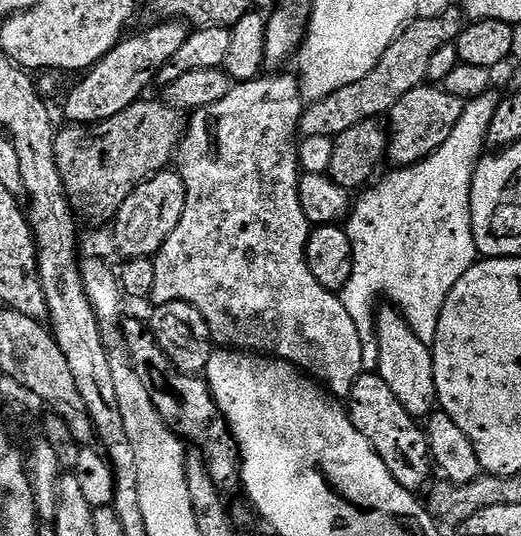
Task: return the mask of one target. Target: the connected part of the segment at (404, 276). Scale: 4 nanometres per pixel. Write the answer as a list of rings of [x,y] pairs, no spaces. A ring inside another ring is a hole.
[[[489,90],[478,98],[467,101],[462,118],[458,118],[458,126],[454,126],[450,138],[442,142],[437,152],[430,154],[425,160],[419,160],[417,164],[397,167],[392,170],[396,172],[390,173],[389,176],[381,175],[375,183],[359,193],[360,200],[358,196],[346,221],[346,231],[352,247],[350,282],[346,282],[346,286],[338,295],[342,306],[346,306],[346,314],[350,314],[354,327],[358,329],[358,338],[362,338],[364,369],[378,369],[376,299],[379,296],[385,296],[388,299],[385,301],[403,314],[410,330],[414,330],[418,338],[431,342],[436,338],[438,318],[442,314],[442,306],[446,306],[446,298],[450,298],[450,290],[458,286],[458,278],[462,278],[462,274],[466,274],[466,270],[470,270],[476,263],[478,253],[474,242],[470,206],[472,175],[476,172],[476,165],[485,155],[490,121],[494,119],[494,110],[498,110],[501,99],[501,93]]]

